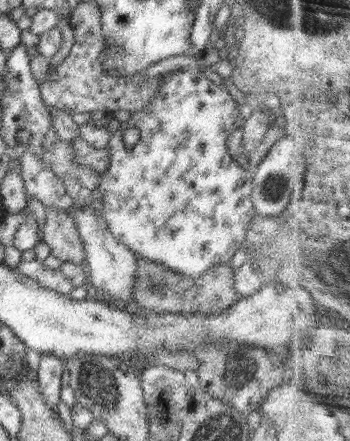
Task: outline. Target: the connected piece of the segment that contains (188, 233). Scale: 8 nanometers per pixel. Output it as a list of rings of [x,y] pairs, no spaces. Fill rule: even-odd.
[[[183,68],[170,72],[163,78],[163,85],[158,88],[155,97],[151,99],[151,103],[141,111],[131,113],[130,118],[122,118],[120,128],[115,133],[109,134],[107,142],[107,150],[110,152],[110,162],[107,171],[100,176],[99,192],[103,194],[102,217],[106,220],[108,229],[112,235],[120,240],[125,246],[132,250],[137,256],[162,264],[165,268],[177,271],[190,280],[199,278],[210,268],[216,267],[221,263],[230,264],[231,257],[235,251],[242,247],[246,242],[245,232],[247,232],[247,224],[249,218],[257,214],[251,200],[251,188],[253,188],[254,172],[249,172],[246,167],[241,167],[232,156],[228,153],[226,140],[235,130],[235,121],[241,116],[244,109],[240,108],[233,101],[232,96],[225,90],[223,86],[217,86],[215,82],[211,82],[203,72],[193,68]],[[127,128],[138,128],[140,138],[133,147],[125,146],[123,143],[123,133]]]

